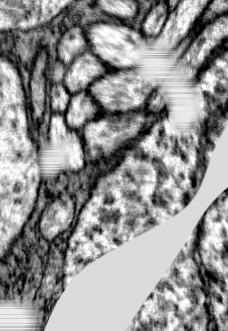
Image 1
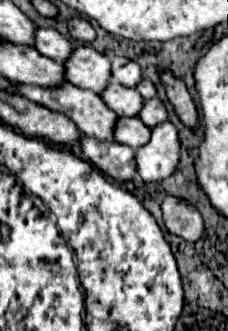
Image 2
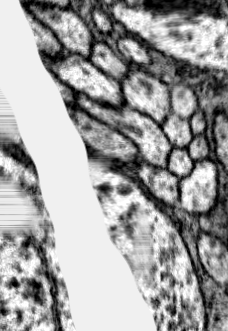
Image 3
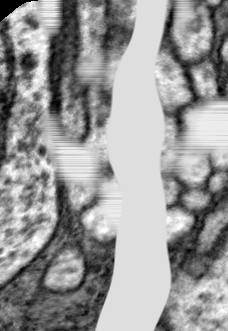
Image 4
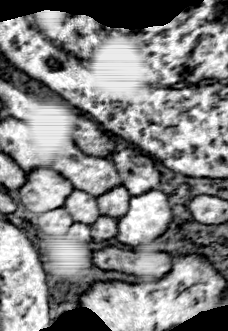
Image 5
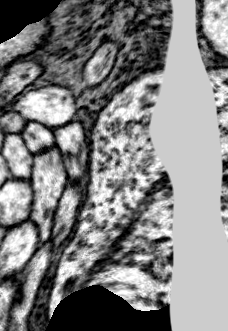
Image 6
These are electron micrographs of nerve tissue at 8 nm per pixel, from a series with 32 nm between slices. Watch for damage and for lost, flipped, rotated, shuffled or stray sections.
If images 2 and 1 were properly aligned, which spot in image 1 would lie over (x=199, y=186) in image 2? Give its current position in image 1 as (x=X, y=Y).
(x=36, y=191)

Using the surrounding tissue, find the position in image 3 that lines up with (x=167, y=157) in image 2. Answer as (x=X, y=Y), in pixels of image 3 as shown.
(x=202, y=190)

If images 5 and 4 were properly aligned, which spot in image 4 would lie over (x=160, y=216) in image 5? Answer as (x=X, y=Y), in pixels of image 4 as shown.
(x=100, y=234)

